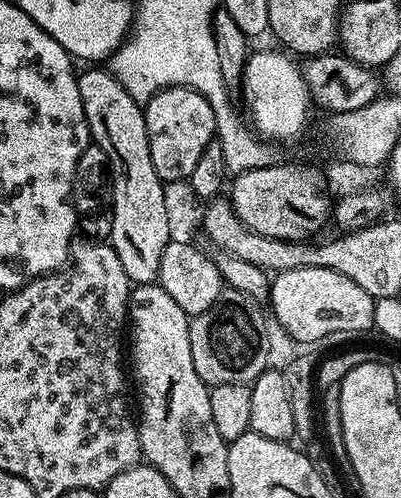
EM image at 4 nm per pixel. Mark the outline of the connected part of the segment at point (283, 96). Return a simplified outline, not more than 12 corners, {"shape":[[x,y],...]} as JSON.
{"shape":[[253,51],[242,92],[268,138],[294,135],[310,109],[297,61]]}

